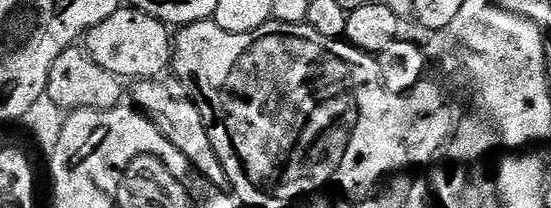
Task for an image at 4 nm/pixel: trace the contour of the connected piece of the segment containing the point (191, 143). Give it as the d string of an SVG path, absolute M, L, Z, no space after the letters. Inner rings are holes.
M173 77L140 79L133 84L133 87L133 106L154 122L156 129L160 129L160 133L168 137L168 141L172 141L172 145L176 145L176 149L180 149L184 157L188 157L191 165L217 191L229 192L231 185L228 173L224 173L224 165L220 165L220 157L216 157L216 149L212 149L212 141L208 141L208 129L204 125L204 117L200 117L200 109L196 109L192 97L188 97L188 89L184 89L184 85L180 85L180 81Z

